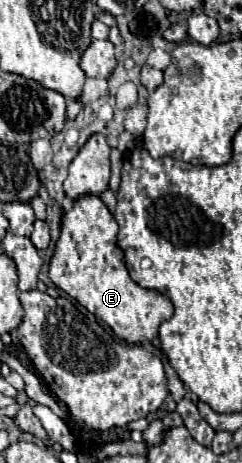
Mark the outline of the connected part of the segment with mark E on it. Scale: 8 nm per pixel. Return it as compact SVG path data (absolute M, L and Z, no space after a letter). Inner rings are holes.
M85 195L75 201L73 209L63 215L61 237L49 265L49 279L97 319L103 319L117 337L127 343L151 341L159 333L159 325L171 319L173 303L155 289L139 287L129 277L123 251L117 245L117 231L115 217L99 197Z

